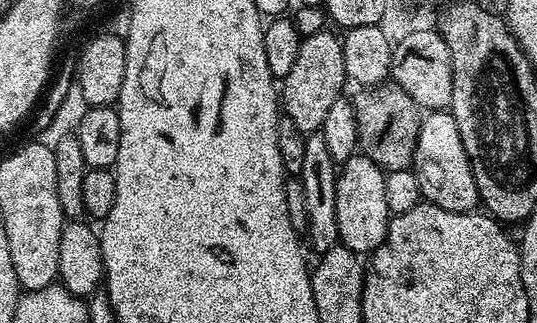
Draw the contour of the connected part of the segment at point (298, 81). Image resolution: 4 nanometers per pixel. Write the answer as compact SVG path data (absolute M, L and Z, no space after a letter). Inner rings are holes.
M323 31L311 37L302 37L298 42L295 62L288 75L280 81L281 112L303 135L319 132L324 115L328 115L328 107L343 92L342 81L346 80L342 43L337 36Z

